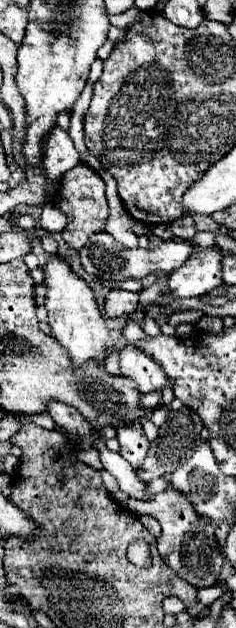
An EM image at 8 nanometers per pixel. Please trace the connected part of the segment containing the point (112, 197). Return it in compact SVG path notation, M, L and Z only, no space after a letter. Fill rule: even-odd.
M89 151L87 153L81 153L81 161L83 163L89 163L89 167L93 167L101 175L101 179L105 181L105 185L107 185L107 199L109 199L111 213L107 217L105 233L109 233L113 239L117 239L125 247L137 247L137 235L131 229L131 221L133 219L125 211L125 207L123 207L123 203L121 203L121 199L117 195L117 181L101 167L99 159L93 157Z

